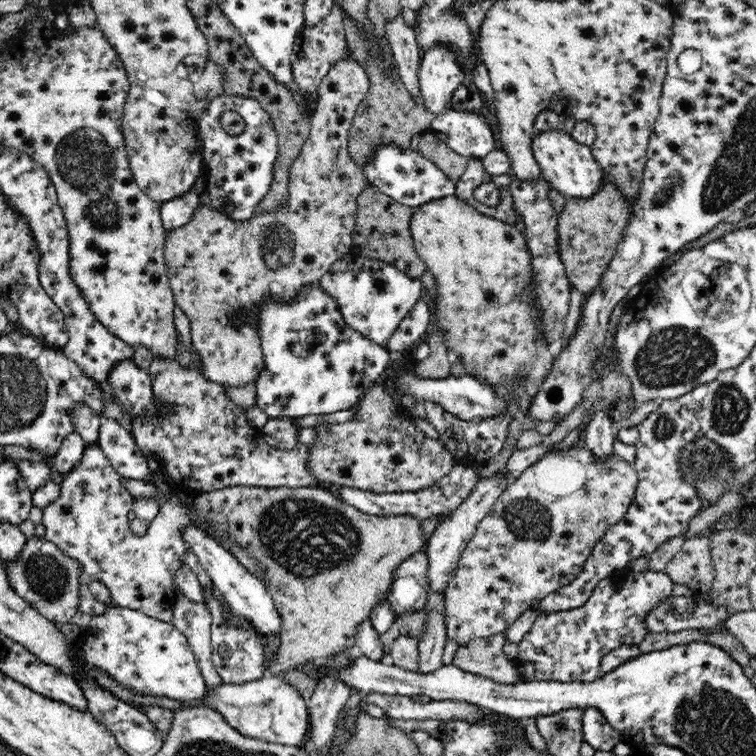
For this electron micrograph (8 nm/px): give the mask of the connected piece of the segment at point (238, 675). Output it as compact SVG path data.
M204 588L203 600L205 600L208 609L211 612L211 646L212 646L212 660L216 667L217 673L221 676L224 684L242 684L252 680L262 678L262 674L266 672L266 652L264 646L256 636L256 632L244 626L237 628L231 624L225 624L222 615L228 609L224 606L222 599L216 595L217 592Z

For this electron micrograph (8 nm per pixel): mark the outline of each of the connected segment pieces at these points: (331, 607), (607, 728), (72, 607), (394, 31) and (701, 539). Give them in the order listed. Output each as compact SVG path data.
M323 485L302 488L228 487L202 493L196 497L196 502L192 506L196 509L195 516L197 516L196 525L198 528L203 529L206 534L214 539L218 538L218 536L231 538L235 544L247 550L247 553L257 562L259 570L263 572L263 578L267 582L267 589L272 593L274 606L276 607L276 611L280 613L280 618L282 619L282 628L280 628L279 634L280 648L277 650L276 658L269 666L272 675L282 676L286 671L297 668L298 664L312 662L312 660L315 662L322 661L328 658L328 656L336 656L336 654L340 654L344 650L355 651L354 634L358 630L358 624L368 619L371 609L378 606L386 598L396 567L402 564L404 560L408 560L408 557L414 556L418 552L424 553L427 549L427 541L420 527L422 520L408 515L376 516L366 514L352 506L346 505L346 503L336 496L333 488Z
M586 707L582 713L583 741L596 751L611 751L621 742L620 733L596 707Z
M34 535L27 538L20 558L14 562L4 562L4 569L16 594L27 600L44 618L56 624L68 623L79 609L81 567L45 537Z
M397 19L387 23L386 37L392 49L396 71L400 75L406 90L416 105L424 107L422 89L418 82L420 63L423 57L422 49L416 41L414 28L408 27L403 20Z
M708 533L686 538L664 572L674 584L688 585L690 594L703 594L704 600L711 604L709 588L714 580L714 565L709 548Z

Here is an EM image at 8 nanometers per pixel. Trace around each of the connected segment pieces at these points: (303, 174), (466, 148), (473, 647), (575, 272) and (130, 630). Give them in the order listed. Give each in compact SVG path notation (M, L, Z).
M348 57L347 59L340 59L338 62L335 62L330 67L330 70L327 70L326 76L324 76L317 87L317 104L313 115L310 117L311 129L309 130L309 137L303 141L298 158L291 164L287 182L288 200L286 200L284 208L276 208L274 212L264 212L258 217L252 216L247 221L244 221L233 220L224 215L224 213L214 209L214 207L200 205L196 207L191 219L183 227L165 231L164 258L175 304L190 318L192 346L194 346L196 354L202 359L202 373L208 381L226 386L238 386L239 388L240 386L246 386L246 383L256 382L264 369L264 358L261 344L259 343L259 332L253 324L244 324L244 326L236 328L235 324L233 324L235 314L243 313L252 307L259 307L264 297L266 297L266 299L272 297L272 299L278 301L289 301L299 295L302 287L318 287L322 275L326 274L332 264L334 264L336 260L340 260L341 256L347 254L354 245L352 244L352 234L354 232L356 210L358 208L358 196L360 196L360 193L370 182L362 175L363 167L354 163L352 157L348 155L348 135L352 119L357 111L357 106L364 100L368 92L369 78L366 69L362 68L356 60Z
M446 110L446 112L436 115L436 118L431 122L429 131L444 141L452 148L453 152L459 153L468 159L474 158L481 160L489 152L498 148L495 127L487 121L485 113Z
M504 632L470 640L466 645L459 646L453 655L452 664L466 672L490 678L498 684L521 682L515 662L507 659L502 651L506 642Z
M605 174L602 176L602 188L596 196L588 200L566 197L564 210L560 212L556 226L558 253L571 286L583 297L600 286L600 280L608 270L618 243L623 238L635 202L636 200L624 200L615 185L605 178Z
M112 606L104 614L92 617L90 625L78 635L78 642L88 664L111 676L120 686L142 696L163 696L192 702L204 698L207 684L186 636L171 622L164 622L131 608Z

